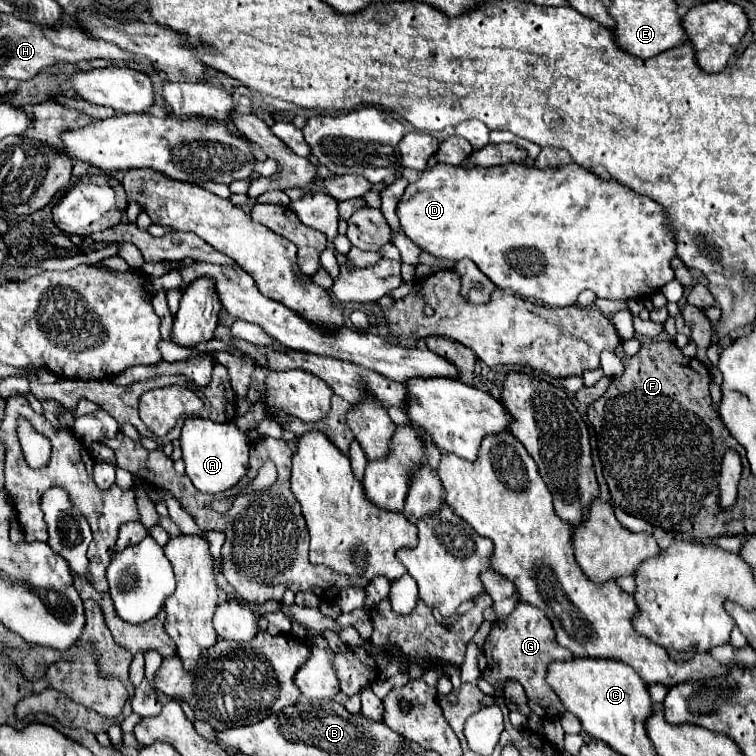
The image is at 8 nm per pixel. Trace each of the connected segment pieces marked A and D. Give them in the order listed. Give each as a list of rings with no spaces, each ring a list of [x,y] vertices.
[[[187,417],[181,429],[181,451],[187,477],[203,493],[221,493],[239,483],[249,467],[249,439],[235,423],[215,423],[211,419]]]
[[[437,163],[435,167],[425,169],[421,173],[421,177],[405,189],[405,195],[397,207],[397,215],[401,221],[403,233],[423,251],[431,253],[433,257],[449,259],[449,261],[471,259],[497,287],[501,287],[505,291],[513,291],[515,295],[521,295],[525,299],[543,301],[549,307],[575,305],[577,295],[585,289],[591,289],[597,293],[597,297],[611,299],[611,301],[641,299],[641,297],[651,295],[653,291],[659,291],[665,283],[675,279],[675,273],[671,269],[671,259],[677,255],[677,251],[675,251],[677,241],[675,241],[675,233],[671,231],[671,223],[667,221],[669,217],[667,217],[665,209],[659,203],[655,203],[653,199],[639,195],[613,179],[605,181],[577,163],[569,163],[563,167],[545,167],[545,169],[527,167],[523,163],[511,163],[511,165],[503,165],[503,167],[495,167],[495,169],[473,169],[473,167],[461,167],[461,165],[453,167],[453,165]]]

